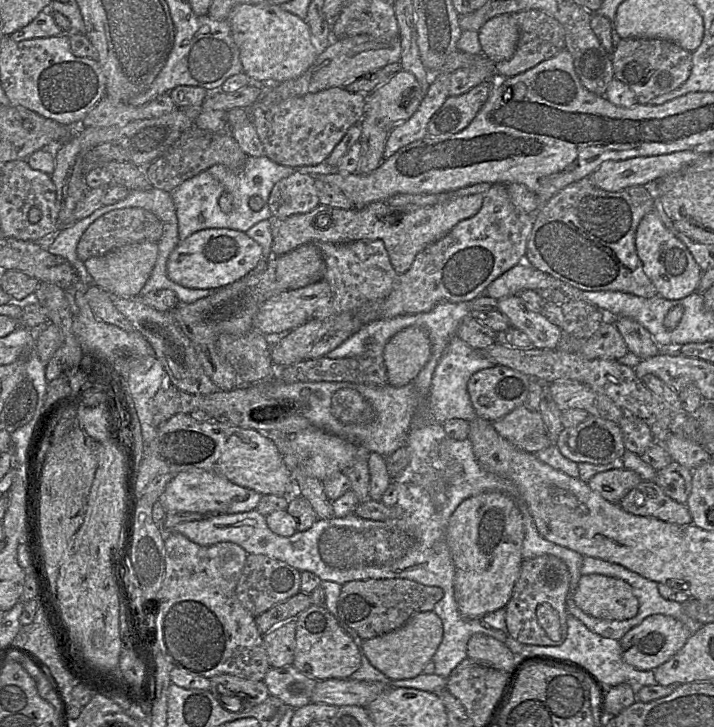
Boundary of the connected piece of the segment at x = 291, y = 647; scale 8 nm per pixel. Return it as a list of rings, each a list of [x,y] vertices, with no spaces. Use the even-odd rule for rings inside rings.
[[[288,620],[263,634],[264,648],[270,667],[291,665],[296,646],[296,621]]]

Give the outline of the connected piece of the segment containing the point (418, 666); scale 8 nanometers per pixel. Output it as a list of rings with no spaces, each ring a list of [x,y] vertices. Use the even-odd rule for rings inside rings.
[[[426,611],[414,614],[399,629],[363,640],[362,648],[369,662],[391,681],[403,680],[423,673],[423,668],[431,661],[442,638],[441,619],[433,611]]]

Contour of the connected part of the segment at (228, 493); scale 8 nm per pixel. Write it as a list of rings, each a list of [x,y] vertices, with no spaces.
[[[190,470],[175,474],[167,484],[159,502],[165,512],[193,512],[203,515],[242,513],[255,510],[262,495],[236,485],[213,472]]]

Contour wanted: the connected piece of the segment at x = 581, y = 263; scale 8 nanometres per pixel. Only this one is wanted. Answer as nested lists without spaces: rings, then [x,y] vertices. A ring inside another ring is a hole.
[[[589,178],[572,183],[542,204],[534,214],[524,262],[583,291],[618,291],[647,299],[656,297],[657,290],[644,272],[635,246],[637,227],[642,218],[654,210],[655,196],[650,185],[609,192],[594,186]]]

